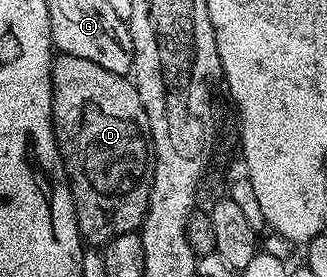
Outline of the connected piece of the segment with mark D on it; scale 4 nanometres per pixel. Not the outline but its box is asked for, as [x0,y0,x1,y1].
[53,54,153,245]

